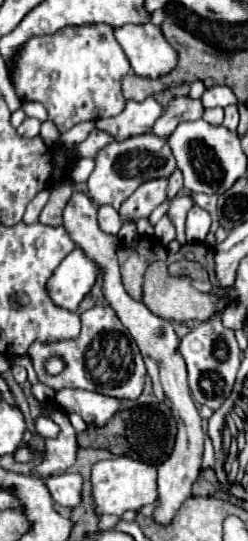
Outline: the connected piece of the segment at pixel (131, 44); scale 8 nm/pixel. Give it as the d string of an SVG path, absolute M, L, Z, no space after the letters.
M151 22L143 26L125 24L121 28L115 28L115 38L127 54L137 76L155 80L169 74L179 62L175 48Z

